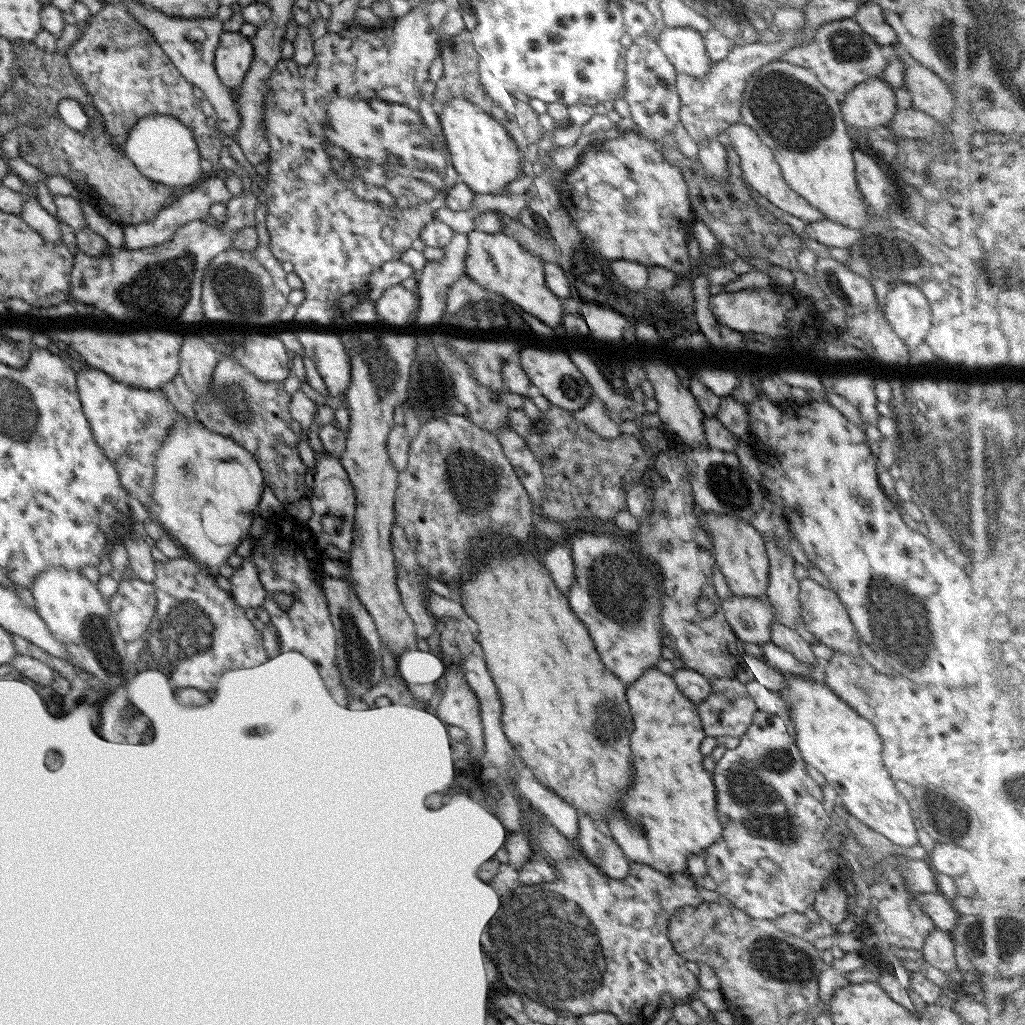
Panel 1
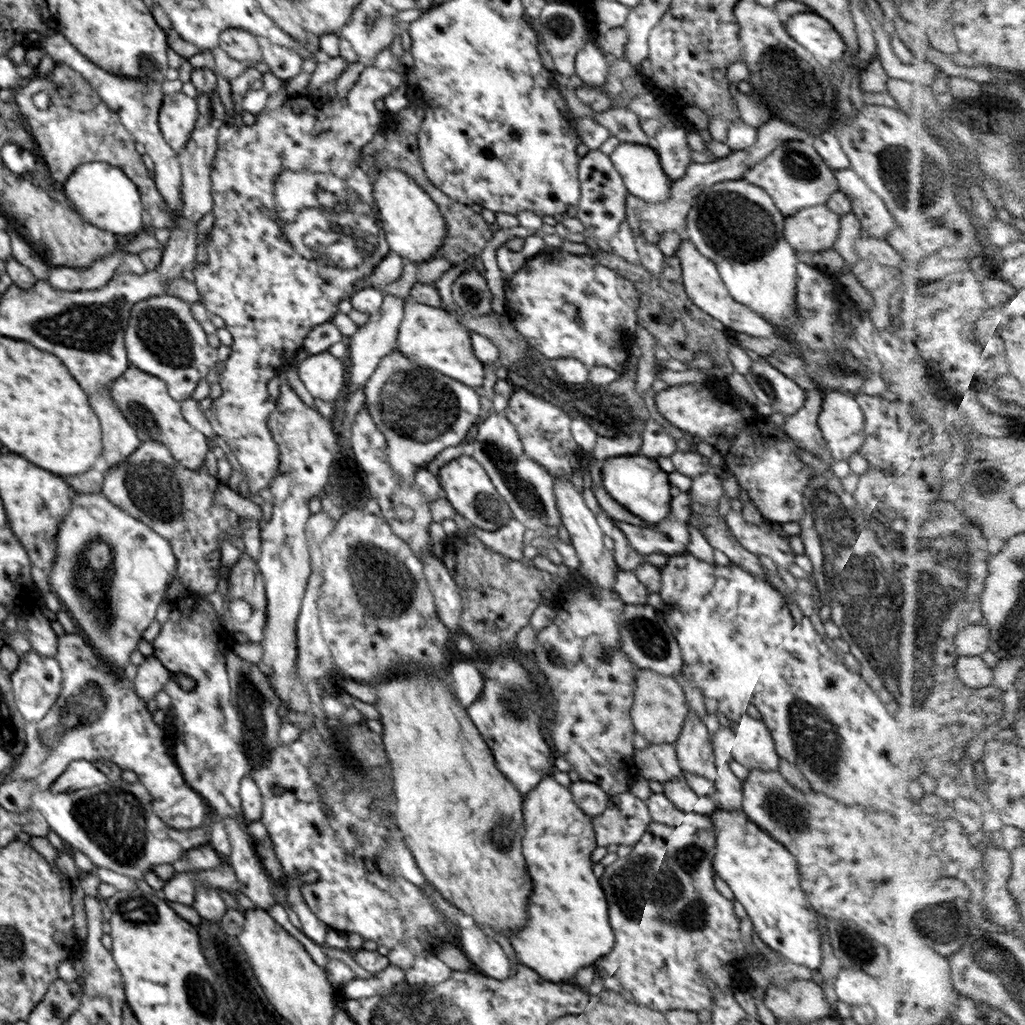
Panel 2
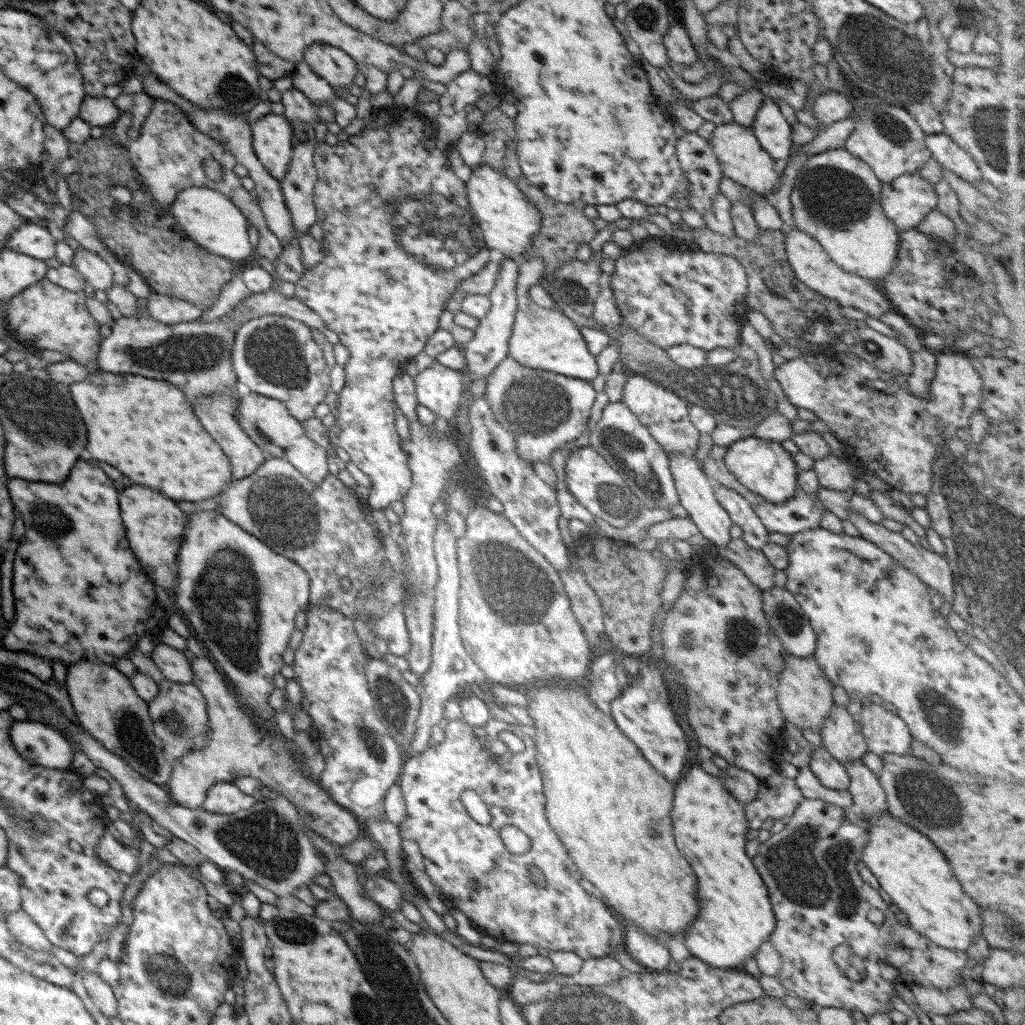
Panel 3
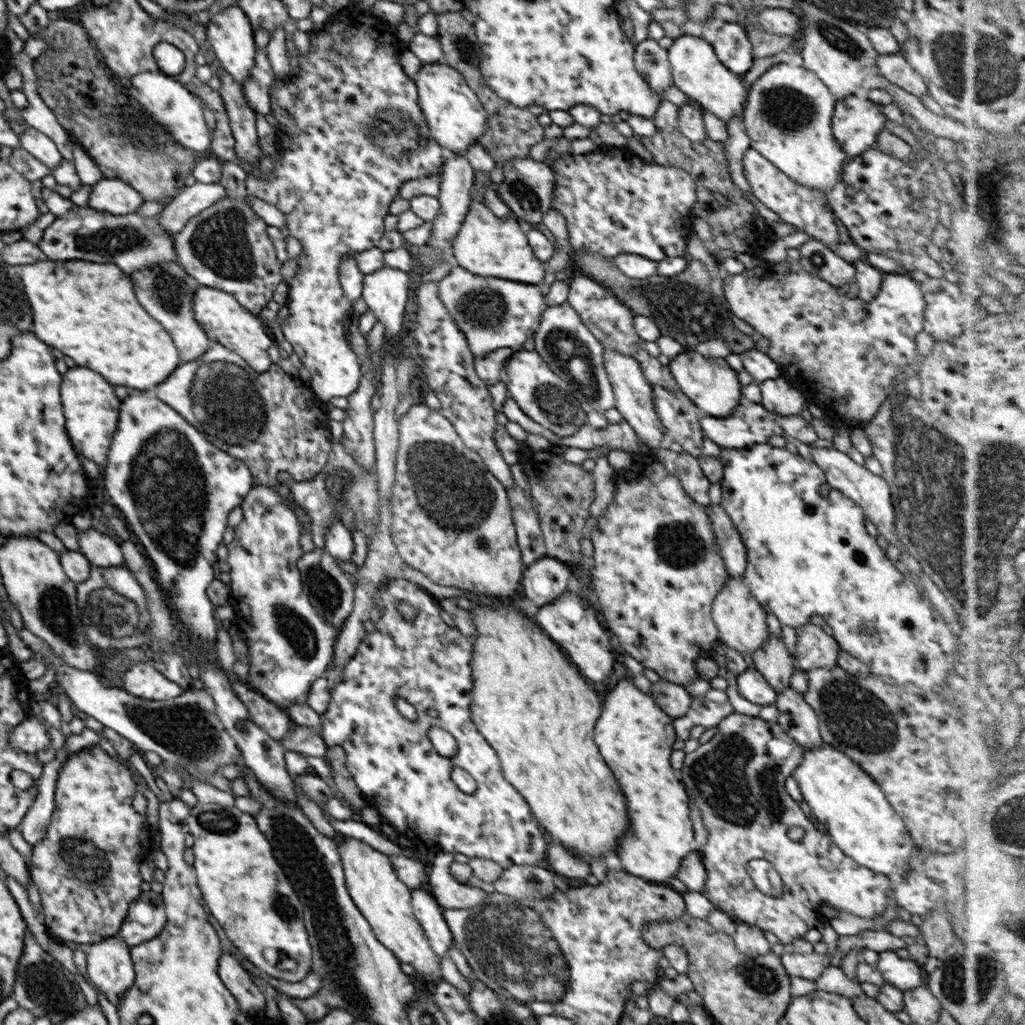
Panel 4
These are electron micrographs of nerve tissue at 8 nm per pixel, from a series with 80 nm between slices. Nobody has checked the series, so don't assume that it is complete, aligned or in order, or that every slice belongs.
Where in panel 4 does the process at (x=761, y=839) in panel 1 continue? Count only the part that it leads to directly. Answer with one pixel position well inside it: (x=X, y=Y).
(x=738, y=779)

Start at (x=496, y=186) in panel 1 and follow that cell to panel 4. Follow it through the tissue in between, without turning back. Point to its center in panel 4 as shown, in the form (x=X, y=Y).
(x=456, y=116)

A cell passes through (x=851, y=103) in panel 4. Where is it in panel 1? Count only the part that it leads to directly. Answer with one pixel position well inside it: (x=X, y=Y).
(x=873, y=104)

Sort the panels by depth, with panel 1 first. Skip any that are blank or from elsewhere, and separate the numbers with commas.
1, 2, 3, 4

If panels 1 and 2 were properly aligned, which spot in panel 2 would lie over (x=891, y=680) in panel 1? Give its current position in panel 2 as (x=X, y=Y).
(x=810, y=806)

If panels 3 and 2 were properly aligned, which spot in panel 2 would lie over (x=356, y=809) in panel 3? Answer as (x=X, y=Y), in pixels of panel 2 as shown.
(x=205, y=793)

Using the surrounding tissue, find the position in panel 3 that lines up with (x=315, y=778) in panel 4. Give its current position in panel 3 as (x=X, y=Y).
(x=390, y=882)

